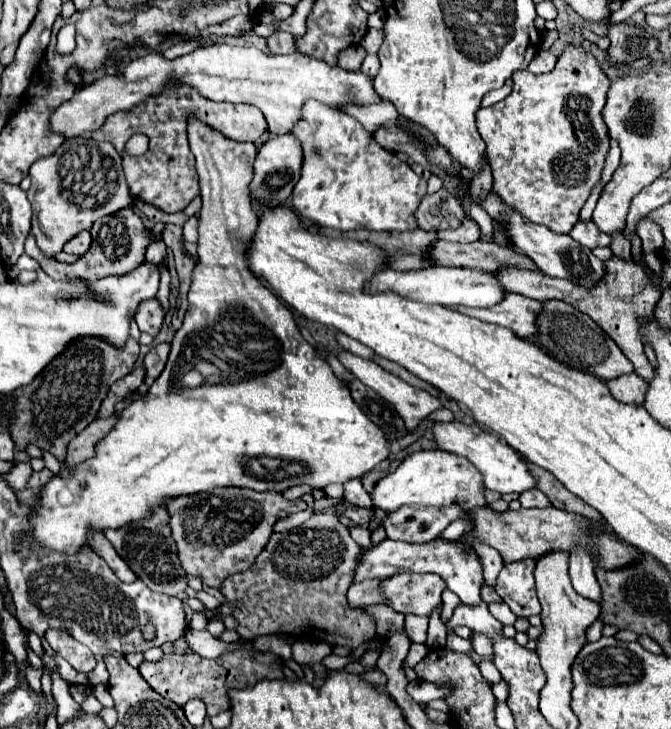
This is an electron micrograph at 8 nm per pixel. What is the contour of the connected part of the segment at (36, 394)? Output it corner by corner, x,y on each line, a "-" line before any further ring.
80,338
58,354
28,386
12,392
16,408
10,424
12,440
22,450
26,442
34,442
38,448
52,452
58,460
66,454
64,438
74,438
88,422
96,420
100,402
104,400
108,386
126,376
138,358
138,342
130,338
124,348
116,348
102,338

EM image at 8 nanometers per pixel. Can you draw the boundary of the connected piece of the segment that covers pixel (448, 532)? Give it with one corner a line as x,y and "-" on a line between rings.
460,518
460,520
454,520
454,522
440,534
440,538
446,538
446,540
458,540
458,538
462,538
466,532
470,532
470,530
468,530
468,524

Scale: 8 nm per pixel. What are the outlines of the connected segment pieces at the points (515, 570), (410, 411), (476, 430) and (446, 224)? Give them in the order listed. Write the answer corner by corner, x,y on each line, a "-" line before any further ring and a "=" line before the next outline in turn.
524,558
505,564
500,571
495,590
518,617
540,614
541,604
534,588
536,560
=
342,352
342,354
338,354
338,358
340,358
340,362
346,366
348,372
352,372
356,378
360,378
360,382
364,382
366,386
370,386
372,390
376,390
384,400
388,400
388,402
398,410
398,414
404,418
404,422
406,422
406,426
408,426
410,432
420,424
422,418
426,418
426,416
432,414
434,410
442,408
442,402
440,402
436,396
430,396
426,390
420,390
420,388
414,388
414,386
406,384
406,382
400,380
398,376
394,376
394,374
386,372
384,368
380,368
376,362
364,360
364,358
354,356
354,354
350,354
350,352
=
436,422
432,426
432,432
434,432
434,440
436,440
438,448
442,448
450,454
456,454
456,456
464,456
468,462
472,462
472,466
482,474
486,488
496,490
500,494
510,494
510,492
520,494
528,488
534,488
534,478
528,472
526,464
506,442
500,442
500,438
496,438
496,434
486,432
476,424
466,426
462,422
=
446,188
438,190
436,194
426,194
420,202
420,208
416,210
416,220
422,230
456,228
464,218
464,208

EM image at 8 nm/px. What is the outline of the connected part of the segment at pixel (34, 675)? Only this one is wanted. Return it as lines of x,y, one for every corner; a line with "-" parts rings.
28,666
28,676
26,676
26,680
28,680
30,688
40,696
40,700
44,700
44,696
42,696
42,688
40,688
40,676
42,676
42,668
40,668
40,670
34,670
34,668

